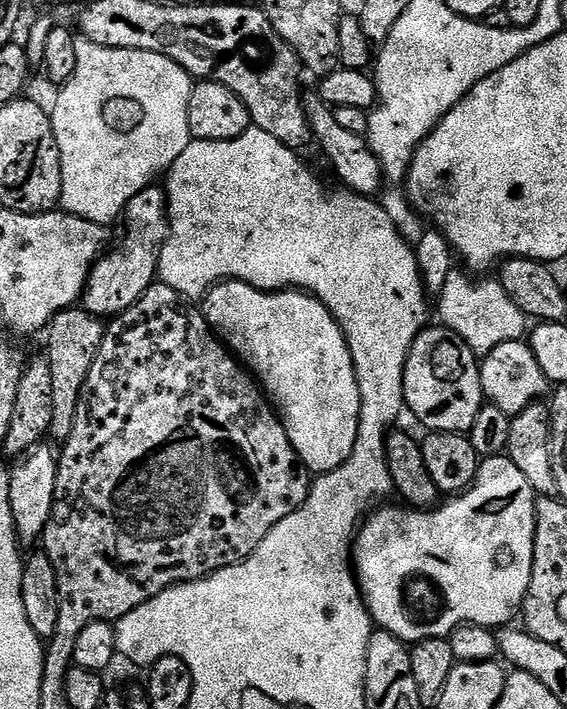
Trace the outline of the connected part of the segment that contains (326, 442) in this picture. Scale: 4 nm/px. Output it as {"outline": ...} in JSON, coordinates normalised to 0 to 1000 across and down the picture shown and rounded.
{"outline":[[[397,395],[390,399],[376,401],[367,416],[358,419],[356,439],[376,470],[436,515],[446,532],[462,543],[464,551],[469,554],[474,566],[483,571],[485,580],[490,583],[501,599],[501,605],[519,629],[519,635],[529,642],[529,649],[536,653],[545,667],[570,669],[573,666],[587,666],[596,657],[603,657],[612,652],[621,643],[624,623],[631,618],[635,557],[631,556],[631,539],[624,528],[624,516],[617,505],[614,484],[603,471],[603,465],[594,460],[593,451],[575,437],[571,427],[566,423],[559,423],[556,417],[545,417],[541,412],[531,412],[527,409],[462,412],[457,406],[450,406],[439,401],[429,401],[425,395]]]}

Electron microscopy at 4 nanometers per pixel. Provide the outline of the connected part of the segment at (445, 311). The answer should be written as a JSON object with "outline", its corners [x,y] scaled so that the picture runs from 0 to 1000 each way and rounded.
{"outline":[[[820,379],[815,381],[788,382],[787,401],[772,415],[774,453],[806,470],[813,481],[825,485],[843,502],[861,501],[864,494],[889,482],[922,478],[931,465],[931,449],[892,415],[882,398],[871,392],[838,392]]]}

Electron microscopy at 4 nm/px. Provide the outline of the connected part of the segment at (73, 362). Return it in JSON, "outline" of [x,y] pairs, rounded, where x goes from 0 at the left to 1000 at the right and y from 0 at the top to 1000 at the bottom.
{"outline":[[[129,432],[113,440],[104,440],[85,456],[81,506],[95,539],[95,590],[88,615],[101,623],[120,621],[123,606],[131,606],[131,584],[138,578],[141,557],[148,549],[152,533],[159,528],[159,516],[166,516],[166,505],[183,481],[185,467],[185,453],[175,446],[160,446],[141,432]]]}

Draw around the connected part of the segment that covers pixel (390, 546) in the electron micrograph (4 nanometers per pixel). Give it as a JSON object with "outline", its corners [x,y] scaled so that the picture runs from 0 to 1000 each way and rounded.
{"outline":[[[891,640],[887,643],[852,645],[847,650],[847,660],[840,666],[840,678],[834,680],[831,688],[785,704],[781,709],[760,719],[743,719],[725,714],[665,715],[637,738],[624,763],[624,805],[635,819],[635,834],[642,838],[642,849],[649,853],[649,863],[658,872],[661,884],[695,894],[695,900],[702,900],[711,908],[732,911],[753,903],[790,900],[804,886],[818,882],[840,880],[843,884],[866,889],[880,889],[901,882],[908,876],[903,873],[908,869],[912,873],[914,865],[922,859],[924,845],[931,842],[938,794],[942,793],[942,764],[949,759],[945,705],[949,707],[949,697],[938,690],[935,680],[928,680],[928,669],[921,669],[921,663],[914,663],[914,657],[907,657],[903,647]]]}

